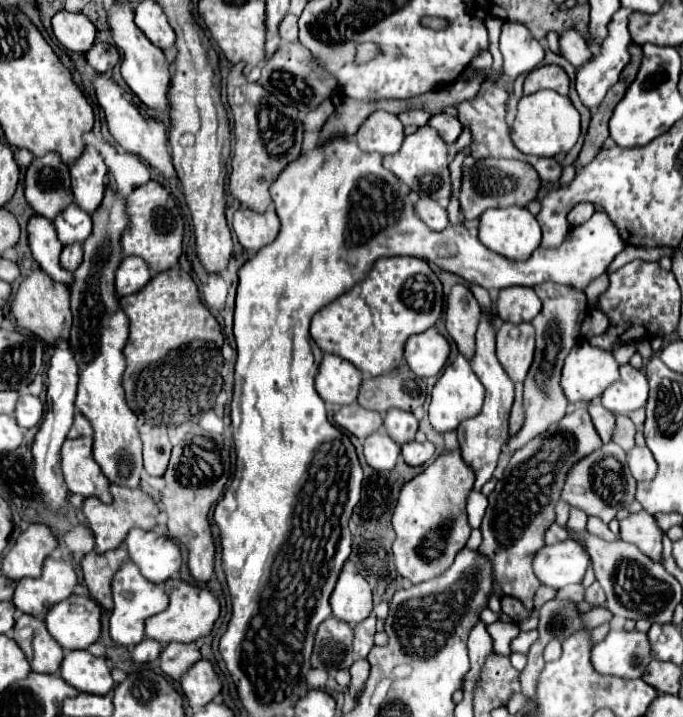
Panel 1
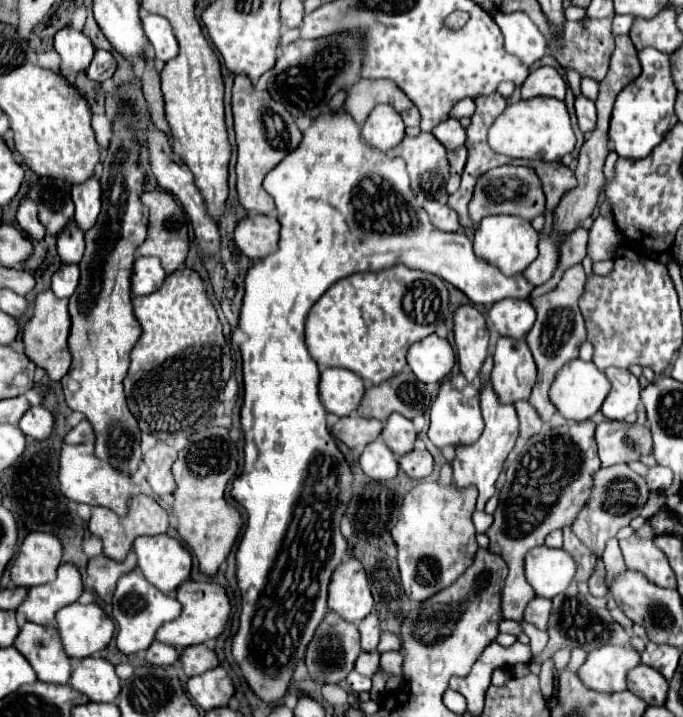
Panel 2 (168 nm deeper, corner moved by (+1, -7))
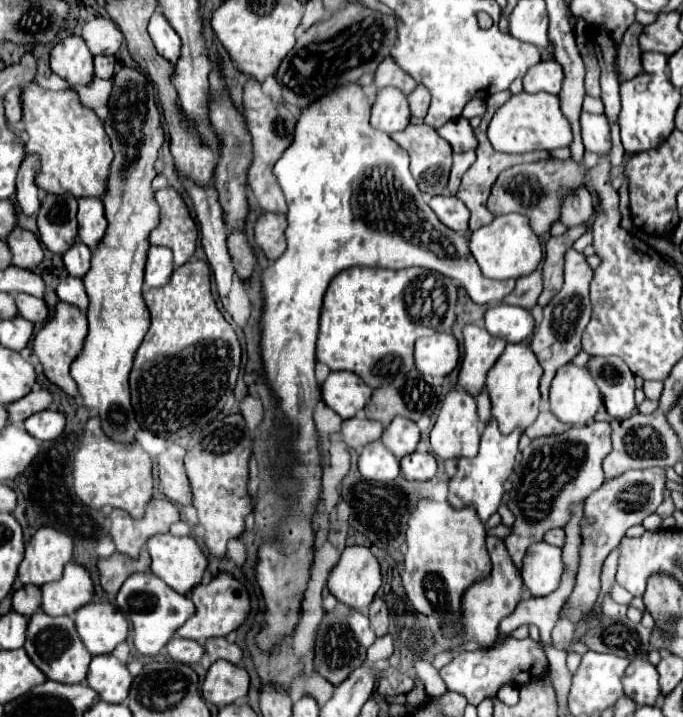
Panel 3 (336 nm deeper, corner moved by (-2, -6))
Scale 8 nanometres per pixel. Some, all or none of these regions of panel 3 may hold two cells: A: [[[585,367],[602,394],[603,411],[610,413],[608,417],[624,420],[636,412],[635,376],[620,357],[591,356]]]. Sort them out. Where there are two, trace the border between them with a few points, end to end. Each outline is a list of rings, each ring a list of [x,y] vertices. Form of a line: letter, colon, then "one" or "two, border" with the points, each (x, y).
A: one

